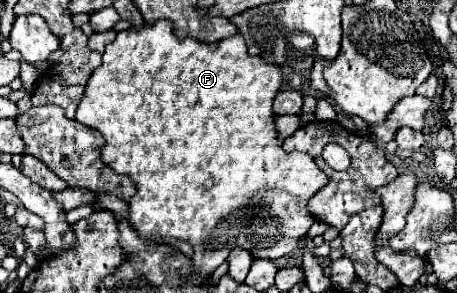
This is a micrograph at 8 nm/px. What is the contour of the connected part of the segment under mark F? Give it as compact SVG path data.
M153 22L151 26L141 24L141 26L131 26L127 30L117 32L117 38L105 46L103 52L103 64L93 70L85 94L77 106L77 122L95 128L103 134L107 140L101 158L107 166L111 166L117 174L127 174L131 180L137 184L137 194L129 202L129 222L137 230L141 238L149 236L175 236L181 240L191 242L195 248L193 256L193 266L197 266L203 274L213 274L213 270L225 262L227 254L233 248L245 248L255 254L255 258L267 258L267 260L277 260L285 254L289 254L297 242L307 236L311 224L315 222L313 214L307 210L307 202L317 190L321 190L329 178L325 172L315 164L315 160L309 154L303 152L285 152L283 146L277 142L277 126L275 126L275 112L273 112L273 100L281 92L283 86L283 74L279 64L263 62L257 56L251 56L247 52L247 44L241 34L235 34L231 38L219 40L215 44L205 44L205 42L195 42L193 38L175 38L173 34L173 24L171 22Z

